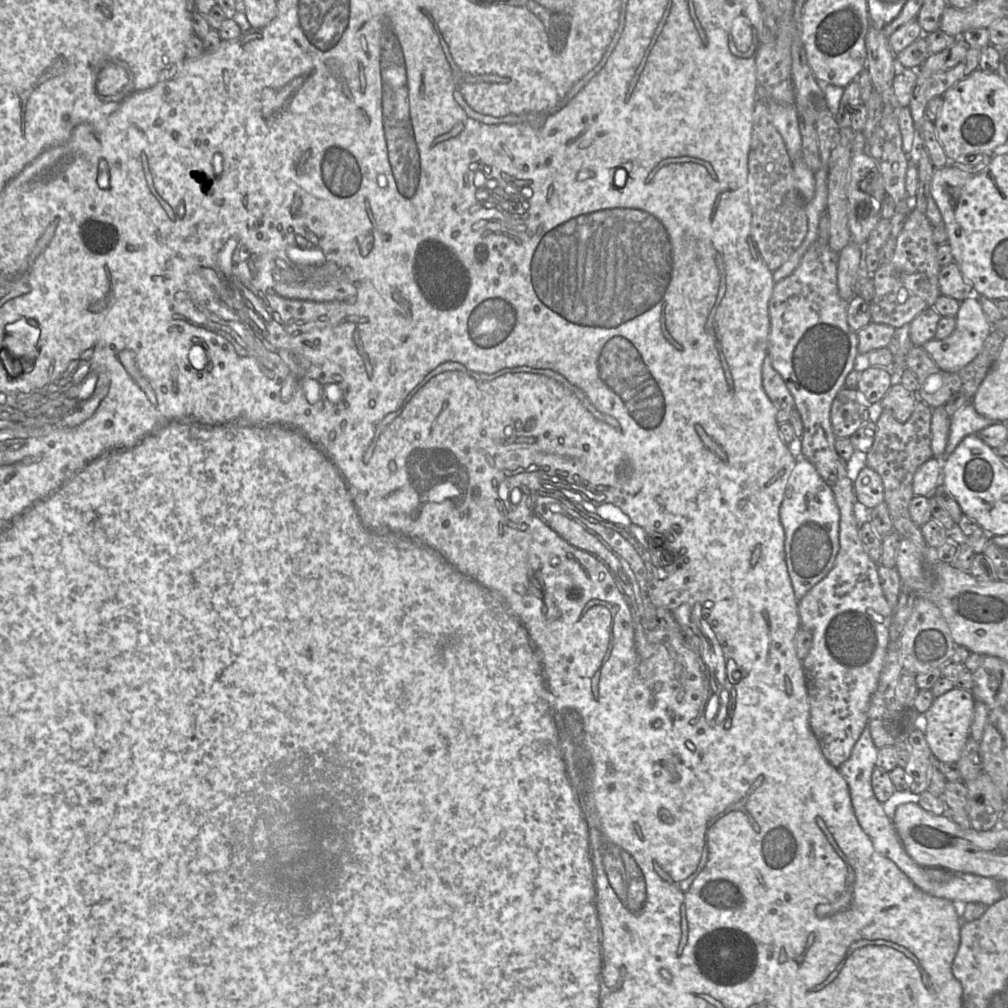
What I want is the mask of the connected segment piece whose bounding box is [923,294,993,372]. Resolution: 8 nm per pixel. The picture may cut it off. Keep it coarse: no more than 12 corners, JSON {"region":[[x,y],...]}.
{"region":[[979,294],[960,302],[953,333],[923,345],[944,371],[972,362],[993,330]]}

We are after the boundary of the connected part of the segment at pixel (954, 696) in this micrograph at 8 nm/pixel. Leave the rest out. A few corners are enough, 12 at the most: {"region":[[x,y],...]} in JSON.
{"region":[[954,687],[924,713],[941,763],[957,763],[971,735],[975,698]]}

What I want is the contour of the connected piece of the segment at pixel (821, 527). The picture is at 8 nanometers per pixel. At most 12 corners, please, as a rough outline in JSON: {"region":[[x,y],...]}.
{"region":[[797,459],[779,515],[800,600],[840,547],[833,491]]}

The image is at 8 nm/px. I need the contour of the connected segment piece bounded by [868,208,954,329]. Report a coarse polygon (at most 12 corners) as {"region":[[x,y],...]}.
{"region":[[916,208],[870,274],[871,321],[895,329],[934,306],[948,242]]}

